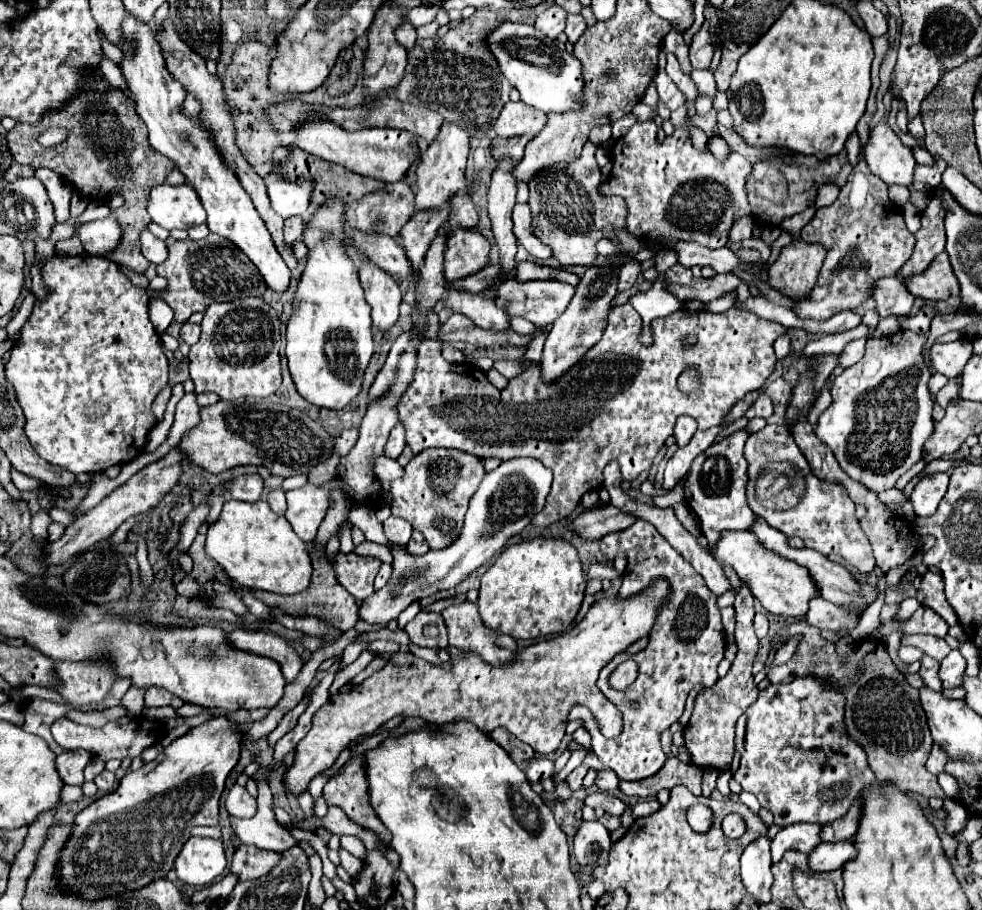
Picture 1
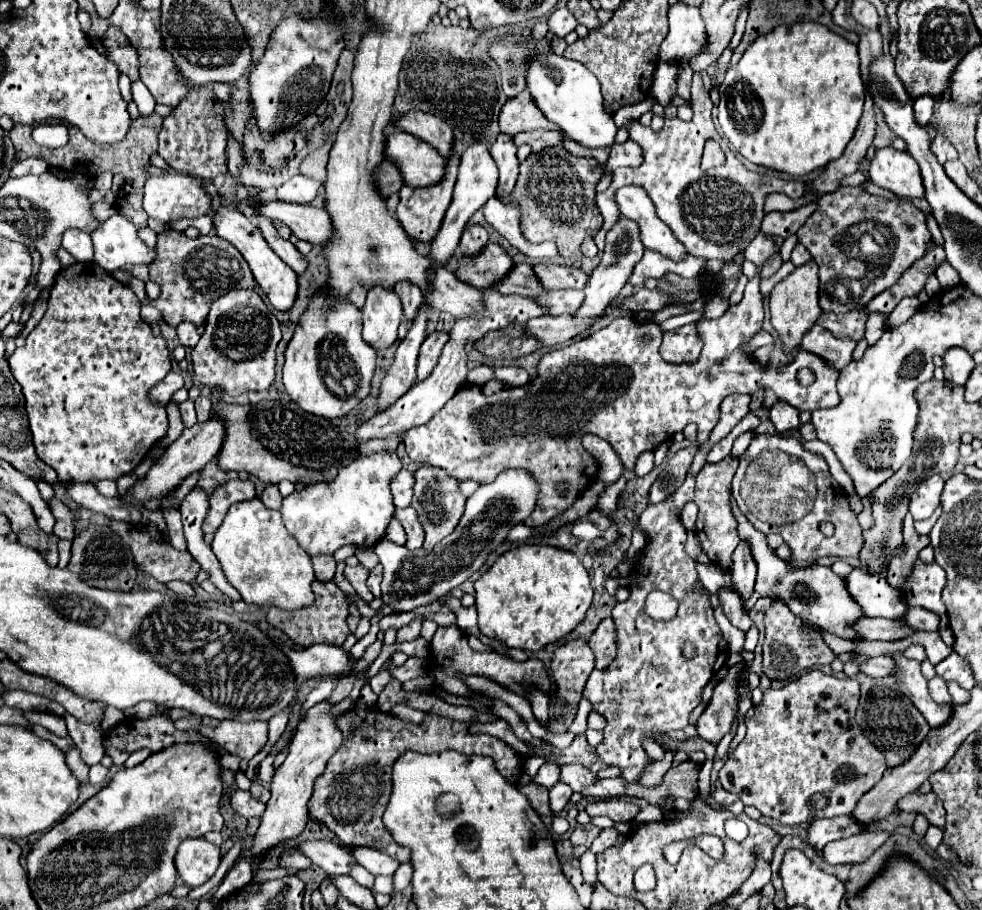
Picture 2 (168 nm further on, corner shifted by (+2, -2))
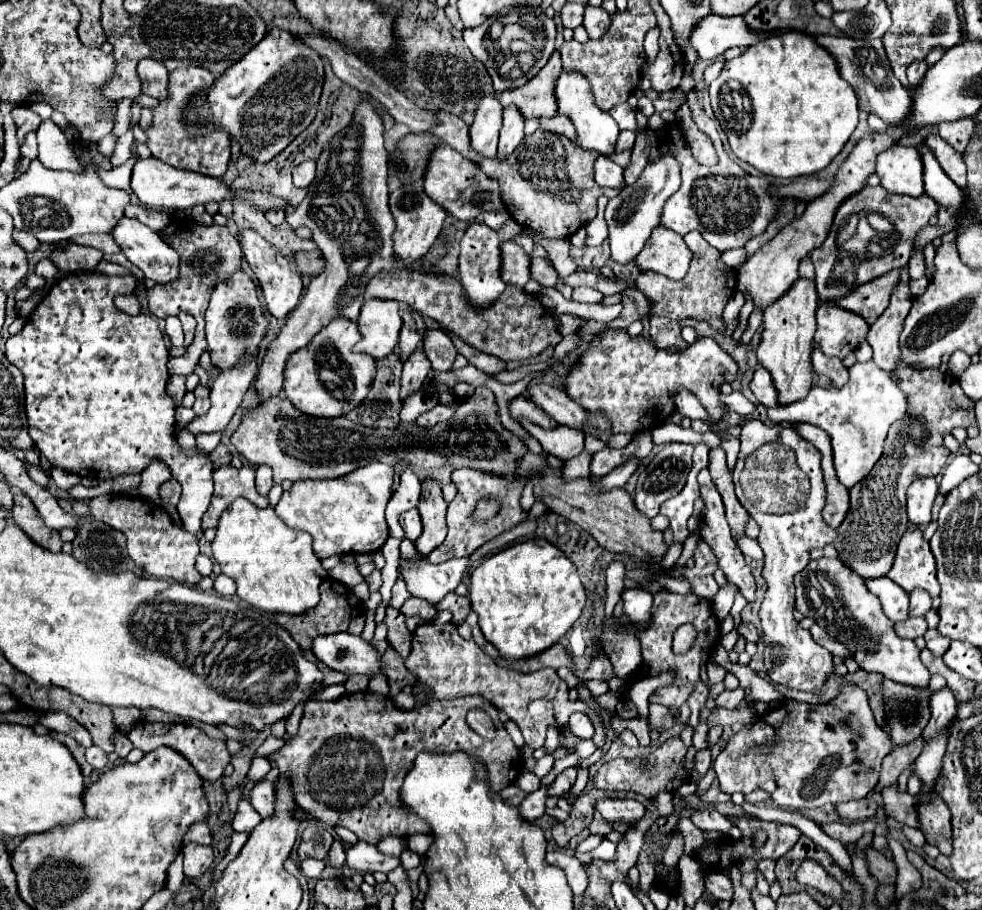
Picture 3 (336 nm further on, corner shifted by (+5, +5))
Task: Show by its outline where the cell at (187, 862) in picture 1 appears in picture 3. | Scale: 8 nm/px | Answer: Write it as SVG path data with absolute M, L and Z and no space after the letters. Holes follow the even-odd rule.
M186 843L182 847L182 855L184 855L184 875L188 879L198 879L202 873L210 871L214 861L212 847L204 847L198 843Z

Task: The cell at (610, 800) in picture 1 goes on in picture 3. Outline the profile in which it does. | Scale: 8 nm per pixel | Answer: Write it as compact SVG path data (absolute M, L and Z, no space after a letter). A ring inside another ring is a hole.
M598 799L594 809L610 823L628 823L644 817L644 805L636 799Z

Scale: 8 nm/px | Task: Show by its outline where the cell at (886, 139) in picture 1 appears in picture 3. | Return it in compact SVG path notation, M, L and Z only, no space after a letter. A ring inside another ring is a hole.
M894 145L882 151L876 159L876 175L880 177L880 185L888 193L900 193L910 197L924 195L922 161L918 149L914 147Z

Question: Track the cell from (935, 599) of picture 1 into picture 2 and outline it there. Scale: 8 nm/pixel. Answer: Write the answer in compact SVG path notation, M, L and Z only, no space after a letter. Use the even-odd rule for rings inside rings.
M917 560L913 564L911 576L901 586L907 606L921 606L939 616L945 614L945 604L941 600L941 590L945 586L945 570L935 562Z

